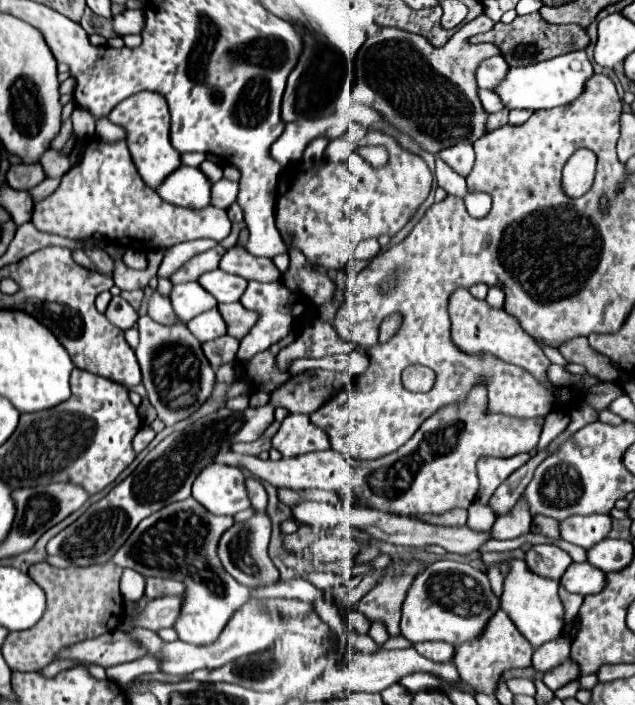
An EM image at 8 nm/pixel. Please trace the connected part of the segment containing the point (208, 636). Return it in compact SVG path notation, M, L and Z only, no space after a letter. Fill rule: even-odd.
M187 498L173 502L141 520L127 542L113 556L115 564L119 564L121 568L133 568L145 578L159 576L183 580L183 608L179 612L179 620L173 626L183 642L197 646L215 642L223 626L231 618L231 612L235 612L235 608L241 608L249 600L249 590L239 584L229 572L225 572L215 552L219 536L223 536L223 532L231 526L231 516L215 516L207 512L195 498Z

